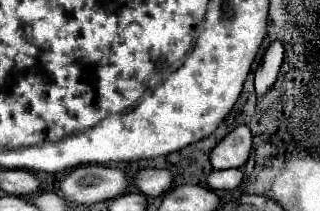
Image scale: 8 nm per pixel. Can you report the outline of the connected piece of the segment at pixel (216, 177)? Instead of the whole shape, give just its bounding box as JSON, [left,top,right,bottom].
[207,168,243,190]

